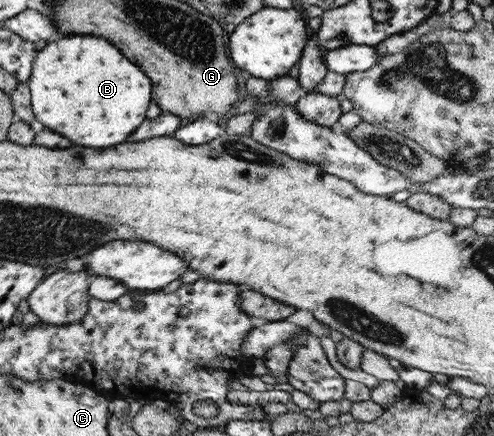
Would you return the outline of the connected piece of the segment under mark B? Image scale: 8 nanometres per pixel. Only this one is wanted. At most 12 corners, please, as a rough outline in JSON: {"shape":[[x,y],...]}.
{"shape":[[105,39],[37,50],[25,84],[38,127],[105,149],[152,102]]}

